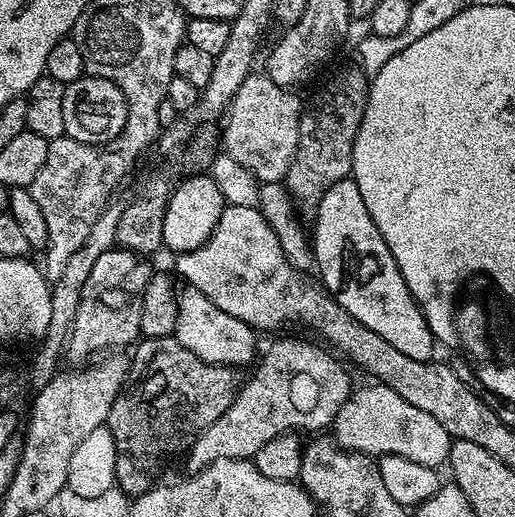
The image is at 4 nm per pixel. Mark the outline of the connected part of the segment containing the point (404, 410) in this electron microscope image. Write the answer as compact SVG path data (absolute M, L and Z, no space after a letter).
M372 381L369 384L369 387L357 386L342 409L338 409L334 438L339 447L346 451L361 451L363 455L373 457L410 457L410 461L418 461L418 465L443 468L448 462L453 440L446 429L442 429L442 425L438 425L430 413L422 413L422 409L410 405L406 397L398 397L398 393L394 393L394 389L385 383Z

